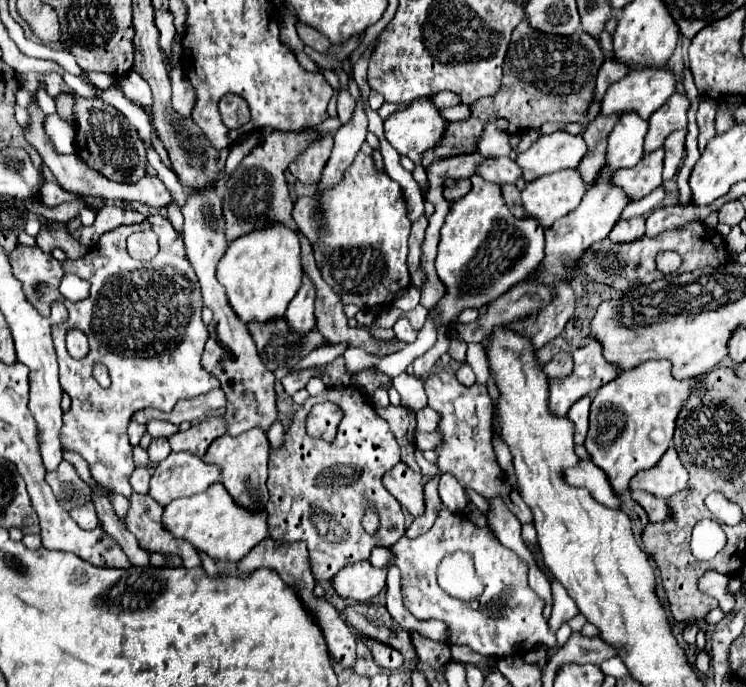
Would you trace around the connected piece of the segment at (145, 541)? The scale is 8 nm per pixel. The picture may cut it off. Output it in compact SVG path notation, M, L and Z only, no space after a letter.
M132 493L128 515L124 519L124 527L138 539L138 545L148 553L160 555L178 555L186 569L200 567L202 561L192 545L186 541L176 541L170 533L160 529L160 513L164 511L162 505L156 505L152 497Z

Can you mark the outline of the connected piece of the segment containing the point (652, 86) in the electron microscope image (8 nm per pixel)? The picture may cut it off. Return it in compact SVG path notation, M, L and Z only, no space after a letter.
M632 69L628 77L622 77L620 81L612 83L600 101L600 115L624 115L624 113L638 113L644 121L650 119L650 115L668 101L668 97L674 93L676 79L668 69Z

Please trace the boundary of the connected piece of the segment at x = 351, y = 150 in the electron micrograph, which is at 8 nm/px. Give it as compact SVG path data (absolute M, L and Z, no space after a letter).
M358 99L352 119L334 133L332 155L328 159L328 165L324 167L322 181L320 181L318 189L326 189L328 185L332 185L332 183L336 185L340 181L340 177L344 175L344 169L348 165L352 165L356 153L360 151L362 143L366 141L366 133L368 133L366 107L364 107L362 99Z

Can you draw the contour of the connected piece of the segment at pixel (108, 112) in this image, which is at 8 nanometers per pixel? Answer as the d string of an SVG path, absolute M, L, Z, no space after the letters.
M74 95L74 119L76 119L76 155L100 175L118 183L136 183L146 175L148 159L146 147L138 137L138 131L128 119L102 99L84 99Z

